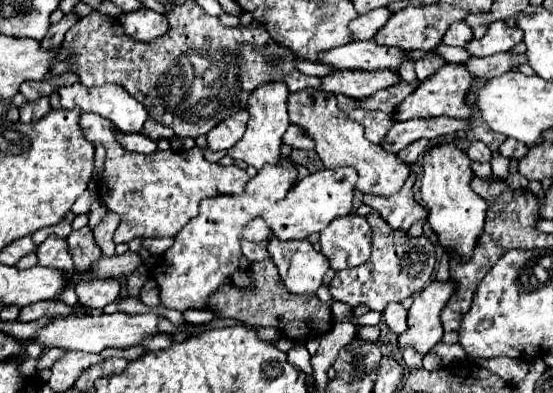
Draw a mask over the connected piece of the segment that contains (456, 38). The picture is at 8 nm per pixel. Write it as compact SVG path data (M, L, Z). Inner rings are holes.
M459 21L459 23L453 23L449 27L449 31L443 37L443 43L445 45L461 45L461 47L465 47L471 39L473 39L471 27L467 27L463 21Z

